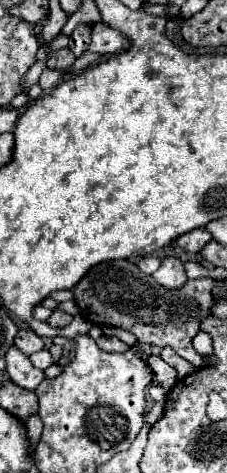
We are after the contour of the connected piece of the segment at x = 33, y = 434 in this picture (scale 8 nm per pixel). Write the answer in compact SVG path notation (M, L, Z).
M38 415L30 417L30 421L26 421L26 429L28 429L28 455L32 455L36 445L38 445L40 433L42 433L42 421L40 421L40 417Z

